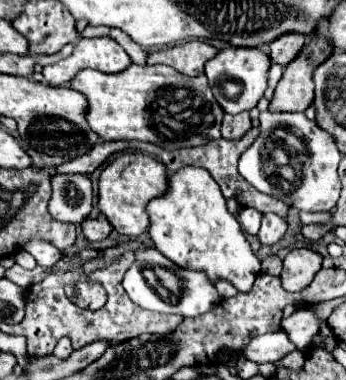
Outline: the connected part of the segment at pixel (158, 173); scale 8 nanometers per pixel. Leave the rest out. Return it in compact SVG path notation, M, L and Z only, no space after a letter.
M121 153L113 159L99 177L99 211L107 217L115 231L127 237L137 237L149 227L145 213L147 201L163 195L167 189L167 167L149 153Z

